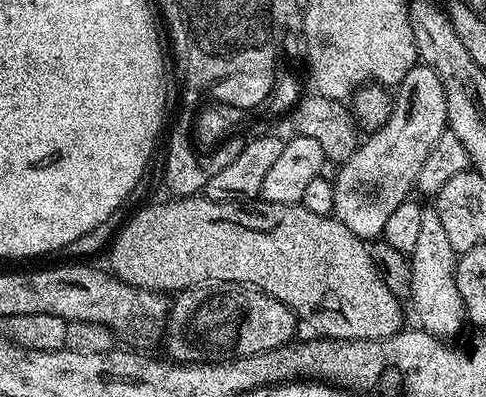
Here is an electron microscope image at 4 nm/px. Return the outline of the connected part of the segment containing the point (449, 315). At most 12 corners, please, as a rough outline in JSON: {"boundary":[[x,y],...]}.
{"boundary":[[433,206],[409,253],[422,331],[451,338],[465,325],[457,251]]}

